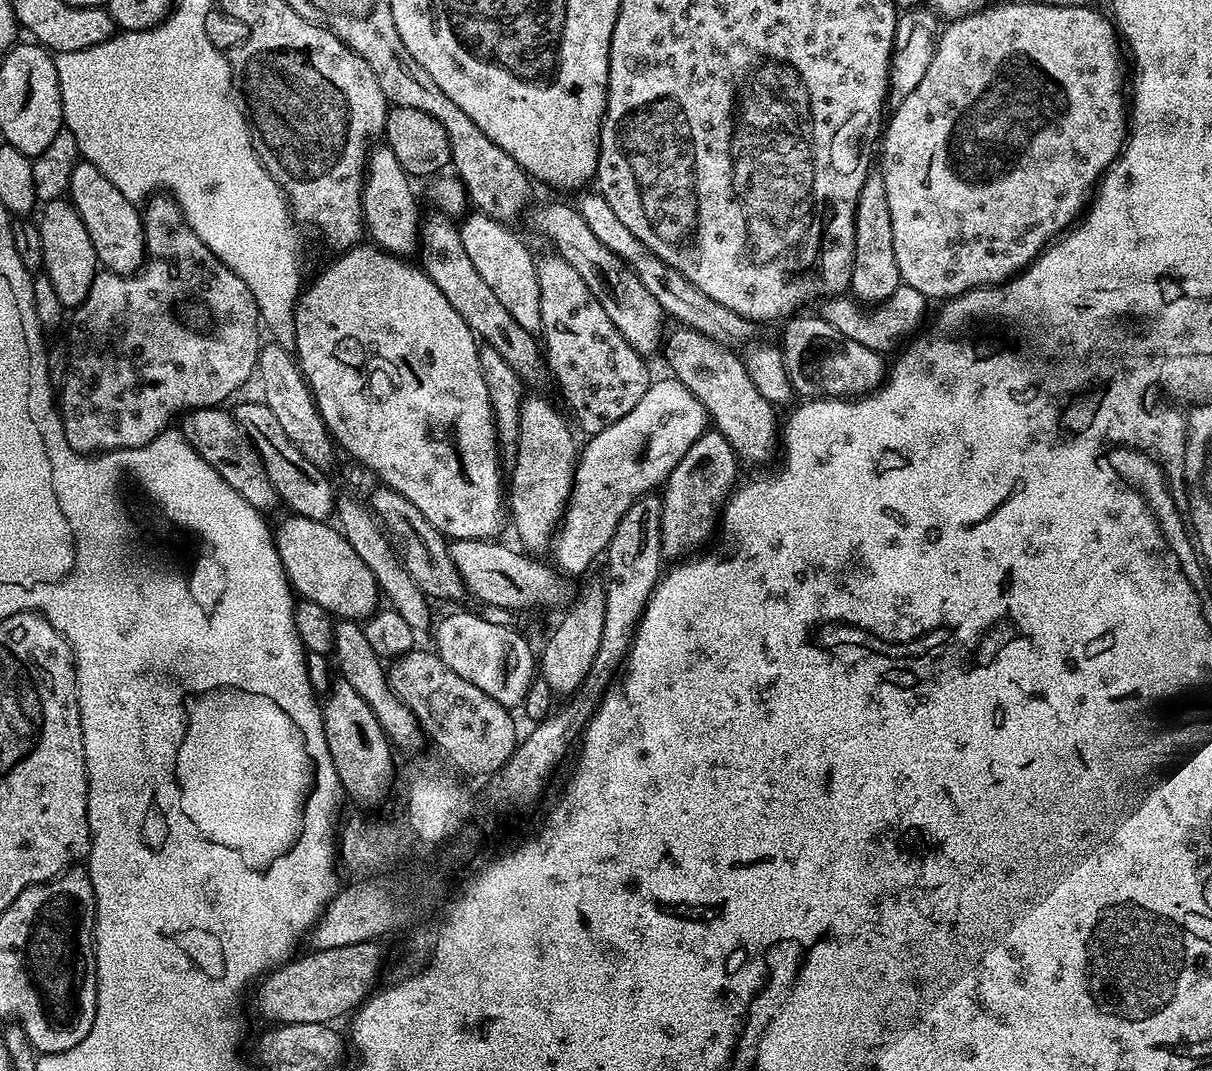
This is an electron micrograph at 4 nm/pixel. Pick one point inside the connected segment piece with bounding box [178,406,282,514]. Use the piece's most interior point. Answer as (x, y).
(213, 433)

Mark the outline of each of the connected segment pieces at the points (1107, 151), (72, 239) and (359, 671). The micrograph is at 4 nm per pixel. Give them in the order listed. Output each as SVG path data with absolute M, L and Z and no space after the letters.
M1046 2L991 4L945 23L945 28L943 25L926 75L900 105L891 109L882 132L884 153L878 156L878 172L884 178L890 206L894 255L900 279L932 302L951 300L953 296L961 296L975 288L1003 284L1023 272L1053 240L1063 236L1083 217L1105 172L1118 159L1128 138L1130 112L1126 107L1126 64L1120 61L1122 41L1115 24L1105 13L1103 16L1087 6L1050 6Z
M67 199L47 201L39 212L38 223L42 234L44 259L42 272L49 276L51 285L65 309L75 310L84 301L86 294L90 294L90 286L98 271L94 242L90 242L90 234L86 234L86 226L82 226L78 210Z
M337 619L332 626L332 652L334 653L335 671L341 679L350 682L350 686L354 686L354 690L358 690L358 694L362 694L362 702L366 702L370 706L370 710L374 710L374 718L378 718L393 749L405 748L406 751L412 752L415 748L426 744L424 732L414 718L410 706L406 706L394 694L394 690L390 690L385 661L369 645L363 623Z

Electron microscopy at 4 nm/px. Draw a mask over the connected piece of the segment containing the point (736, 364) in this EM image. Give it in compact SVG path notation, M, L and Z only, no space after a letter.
M678 326L675 329L664 340L664 353L666 352L666 360L671 368L669 371L673 377L692 391L704 405L715 431L723 434L723 437L730 442L736 452L737 459L743 465L745 463L748 466L758 466L766 463L773 456L775 450L777 453L780 442L780 422L779 419L776 420L775 405L769 403L756 389L747 374L743 359L739 355L736 356L735 351L719 345L692 328Z

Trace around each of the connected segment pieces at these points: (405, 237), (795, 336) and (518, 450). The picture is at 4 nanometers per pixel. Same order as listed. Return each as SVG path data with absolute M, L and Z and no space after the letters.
M387 146L373 147L368 154L368 163L364 174L362 206L364 207L364 227L371 243L382 248L392 256L408 258L417 251L420 243L422 211L416 205L416 192L412 189L413 181L407 172L398 166L394 150Z
M804 315L791 317L785 323L787 326L780 341L793 391L801 395L801 399L855 398L881 386L886 375L886 362L884 364L881 353L838 334L817 315Z
M528 394L525 395L522 399L522 404L520 406L519 438L514 450L514 454L516 454L516 460L514 462L514 468L512 470L512 478L510 482L508 481L508 510L510 513L510 522L511 525L513 522L519 540L525 544L525 546L523 545L523 547L531 553L540 554L536 552L540 552L543 549L545 551L551 545L551 542L561 523L562 517L564 517L564 512L567 508L567 501L570 499L570 494L572 492L572 486L574 482L574 474L578 457L578 444L575 444L574 436L565 418L560 414L557 408L542 396L538 396L536 394L531 396L531 394Z

